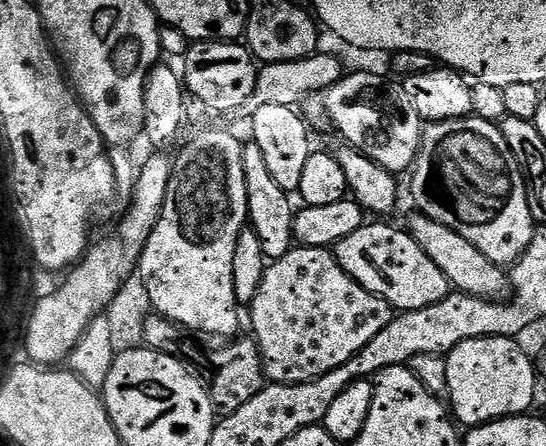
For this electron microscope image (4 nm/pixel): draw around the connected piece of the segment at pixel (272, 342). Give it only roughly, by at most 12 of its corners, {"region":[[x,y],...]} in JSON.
{"region":[[294,245],[247,307],[269,383],[314,383],[393,319]]}

